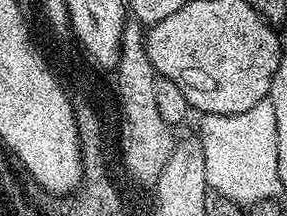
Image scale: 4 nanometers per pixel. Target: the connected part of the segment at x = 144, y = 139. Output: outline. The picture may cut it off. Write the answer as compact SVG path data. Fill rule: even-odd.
M136 22L126 23L121 35L121 61L115 69L117 86L115 96L119 107L125 111L125 155L133 173L137 173L141 186L156 185L159 174L163 174L163 166L167 166L167 158L171 158L175 143L174 129L163 117L155 102L155 73L147 58L145 49L145 32L142 25Z

